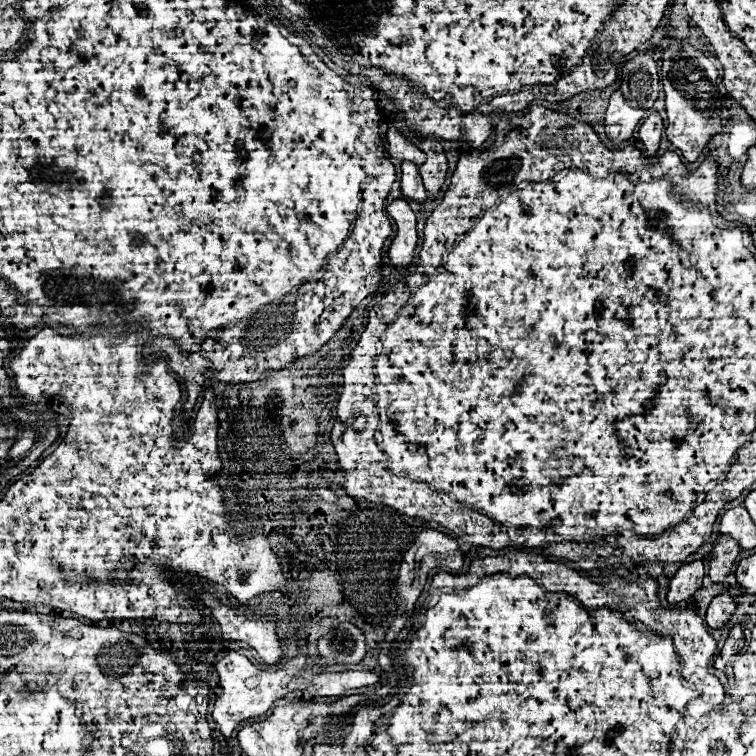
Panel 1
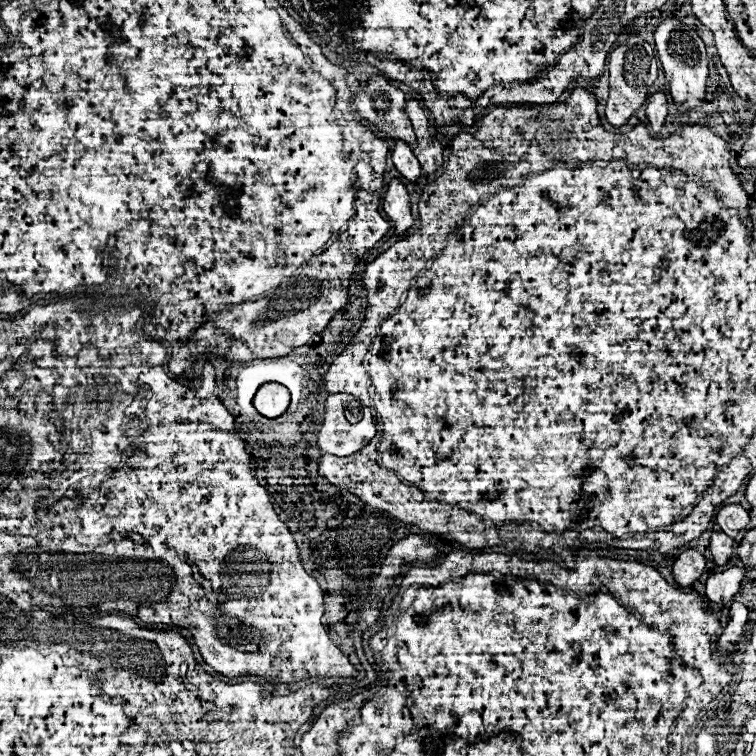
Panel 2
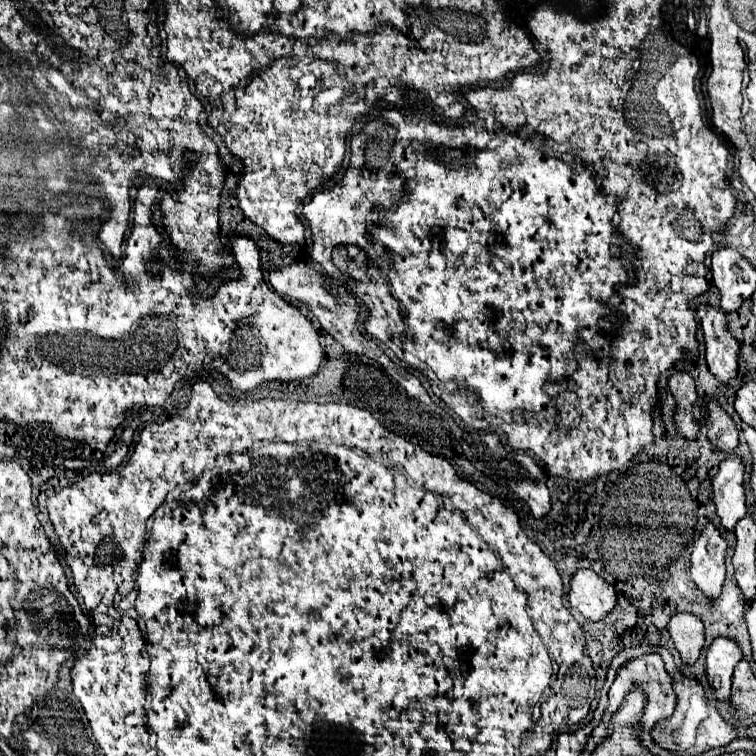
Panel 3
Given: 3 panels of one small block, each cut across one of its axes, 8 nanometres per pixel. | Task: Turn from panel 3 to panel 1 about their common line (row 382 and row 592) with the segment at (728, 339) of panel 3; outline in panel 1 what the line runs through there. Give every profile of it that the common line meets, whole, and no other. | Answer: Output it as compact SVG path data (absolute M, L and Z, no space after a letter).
M728 592L716 596L706 612L706 622L710 628L726 628L732 614L736 610L736 602L732 600L732 596Z

